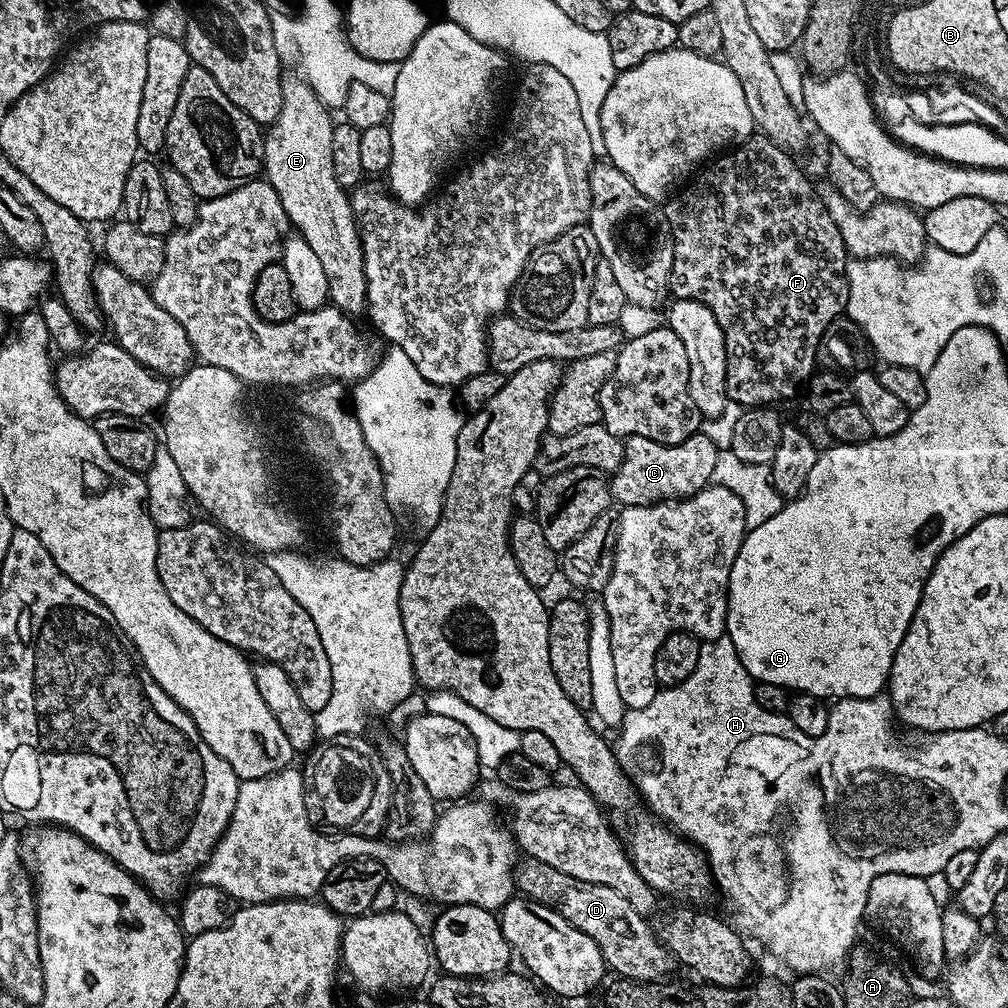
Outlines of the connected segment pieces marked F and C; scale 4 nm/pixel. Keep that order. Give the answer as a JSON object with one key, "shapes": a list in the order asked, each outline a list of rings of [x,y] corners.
{"shapes":[[[[753,134],[748,139],[743,142],[737,143],[735,147],[731,150],[725,151],[724,157],[721,160],[719,158],[713,159],[708,169],[693,182],[689,188],[684,188],[672,201],[667,205],[663,205],[662,211],[664,214],[665,220],[668,221],[670,230],[672,231],[672,245],[674,246],[674,258],[672,259],[672,283],[670,285],[670,292],[673,297],[677,300],[697,300],[702,302],[709,310],[714,314],[714,318],[718,318],[718,326],[722,326],[722,334],[724,335],[724,341],[726,342],[726,390],[728,391],[729,401],[733,405],[740,404],[741,409],[746,408],[762,408],[765,406],[776,406],[779,405],[779,400],[788,400],[792,395],[799,393],[803,389],[807,379],[812,375],[813,372],[817,371],[818,365],[816,363],[816,351],[820,345],[820,339],[824,336],[824,331],[828,325],[828,320],[826,317],[829,313],[833,312],[836,314],[843,313],[848,306],[848,261],[850,259],[848,251],[844,248],[844,243],[842,242],[842,234],[838,230],[838,226],[834,226],[834,218],[830,218],[830,214],[824,209],[824,203],[820,201],[820,194],[817,188],[817,185],[812,185],[808,181],[808,176],[795,164],[793,153],[785,152],[784,149],[780,148],[774,142],[770,142],[770,138],[761,136],[759,134]]],[[[697,434],[677,444],[659,444],[641,436],[627,437],[622,466],[618,466],[618,470],[610,476],[615,503],[620,506],[646,506],[669,500],[689,500],[709,487],[714,462],[721,449],[704,435]]]]}

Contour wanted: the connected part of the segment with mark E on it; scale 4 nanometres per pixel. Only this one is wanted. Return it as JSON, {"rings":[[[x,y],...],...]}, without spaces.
{"rings":[[[296,74],[287,77],[282,90],[282,110],[278,110],[278,118],[266,128],[262,172],[268,184],[274,186],[284,206],[284,212],[288,215],[289,223],[298,235],[310,244],[315,256],[322,262],[329,282],[329,301],[341,312],[357,314],[356,312],[363,313],[368,303],[364,251],[360,241],[360,229],[356,227],[356,215],[352,213],[349,193],[338,182],[338,178],[334,178],[334,161],[330,150],[330,141],[334,139],[332,116],[333,113],[318,98],[318,94],[314,94],[314,90],[304,79]]]}

